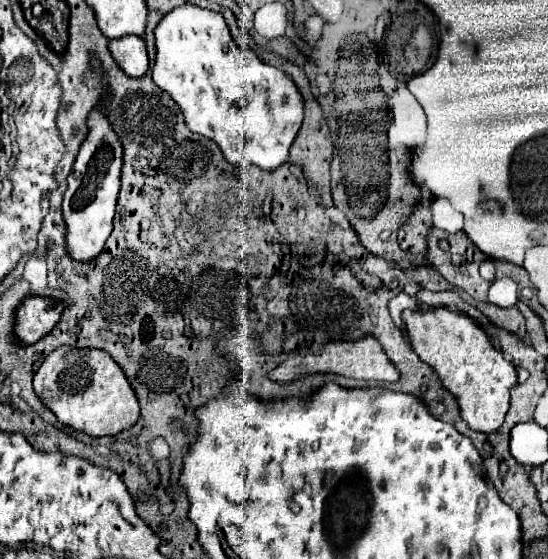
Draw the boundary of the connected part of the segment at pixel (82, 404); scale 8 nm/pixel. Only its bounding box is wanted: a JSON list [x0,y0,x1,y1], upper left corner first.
[34,346,140,438]

